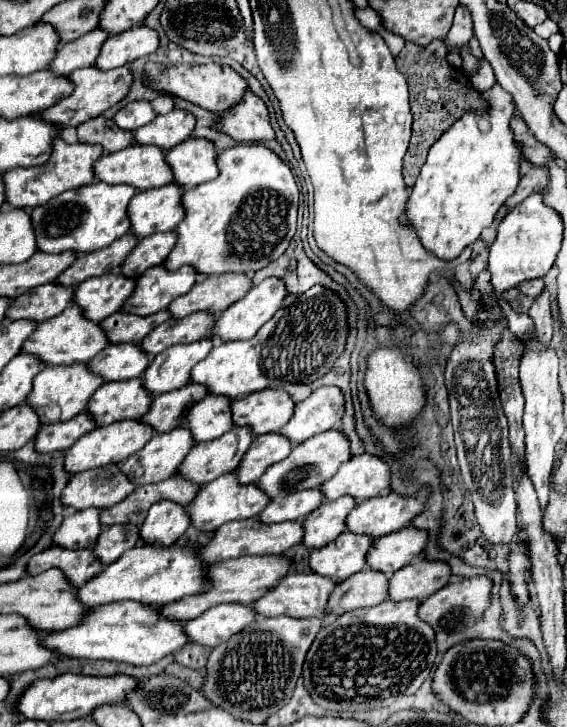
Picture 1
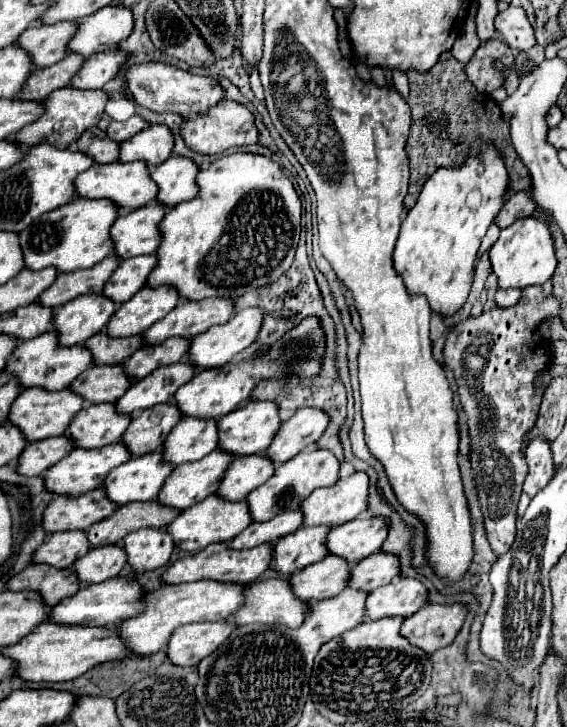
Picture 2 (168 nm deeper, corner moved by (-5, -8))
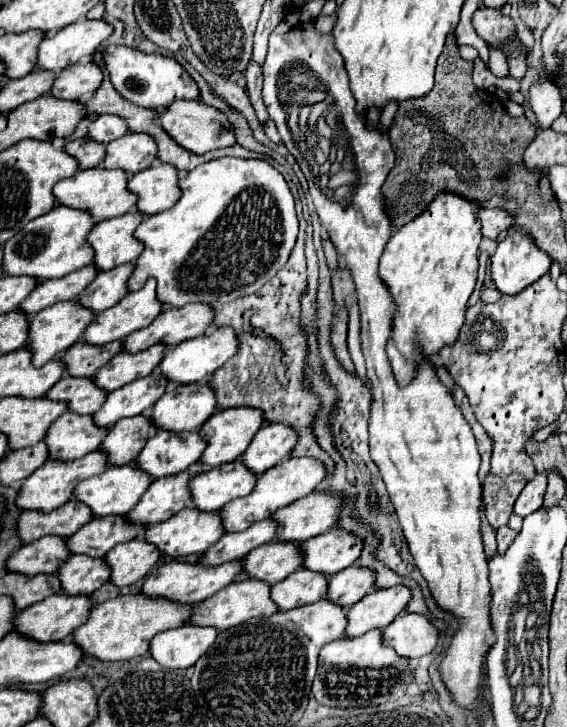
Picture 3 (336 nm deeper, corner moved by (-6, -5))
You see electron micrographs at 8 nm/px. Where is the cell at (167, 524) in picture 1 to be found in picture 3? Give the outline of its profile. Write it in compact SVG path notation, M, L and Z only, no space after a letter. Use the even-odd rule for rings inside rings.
M130 540L118 544L104 558L106 564L110 566L110 582L122 588L142 580L150 572L150 568L158 562L160 552L156 550L156 546L144 540Z

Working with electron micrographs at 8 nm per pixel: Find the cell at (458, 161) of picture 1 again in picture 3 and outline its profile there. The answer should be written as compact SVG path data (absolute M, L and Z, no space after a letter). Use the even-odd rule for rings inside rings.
M440 192L428 210L410 224L398 228L384 248L380 258L380 280L388 286L396 304L386 354L398 386L408 386L416 376L414 352L430 360L432 354L438 354L444 346L458 340L466 302L474 290L478 270L482 234L476 212L478 206L474 202L452 192Z

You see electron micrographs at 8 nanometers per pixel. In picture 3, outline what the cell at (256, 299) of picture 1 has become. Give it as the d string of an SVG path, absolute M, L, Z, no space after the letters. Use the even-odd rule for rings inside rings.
M212 328L200 338L186 340L178 346L166 348L162 362L158 364L158 370L162 376L166 376L168 382L174 384L202 384L206 380L206 374L212 374L216 368L220 368L230 356L234 356L238 350L238 338L234 336L232 328Z

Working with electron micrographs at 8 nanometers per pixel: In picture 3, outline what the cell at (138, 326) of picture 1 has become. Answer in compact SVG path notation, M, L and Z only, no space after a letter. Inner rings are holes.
M110 342L104 346L92 344L72 344L62 356L62 364L66 364L66 374L72 378L90 378L102 364L108 364L118 352L122 352L122 342Z

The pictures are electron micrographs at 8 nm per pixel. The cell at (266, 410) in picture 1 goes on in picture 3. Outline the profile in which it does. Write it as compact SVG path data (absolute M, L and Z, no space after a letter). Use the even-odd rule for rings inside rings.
M226 408L226 410L216 410L214 416L210 416L210 420L206 420L206 424L202 424L202 428L198 430L200 436L206 440L206 450L202 452L200 462L214 468L214 466L238 460L244 454L244 450L248 448L250 440L260 430L262 422L264 422L262 412L254 410L254 408Z

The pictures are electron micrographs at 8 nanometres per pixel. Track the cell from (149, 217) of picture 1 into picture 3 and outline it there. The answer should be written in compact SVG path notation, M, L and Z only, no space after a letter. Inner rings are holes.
M128 212L118 218L102 220L88 232L86 242L94 248L94 268L106 272L114 266L134 262L142 252L142 244L134 238L134 230L140 224L140 212Z

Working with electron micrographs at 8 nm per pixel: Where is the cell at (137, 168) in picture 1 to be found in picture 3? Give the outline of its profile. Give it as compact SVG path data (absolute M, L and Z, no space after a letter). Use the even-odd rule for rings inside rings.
M88 168L88 170L78 170L74 176L60 180L54 188L52 194L56 198L56 204L84 210L88 212L96 222L116 218L122 214L128 214L136 206L136 196L128 192L126 188L128 174L120 170L106 170L106 168Z

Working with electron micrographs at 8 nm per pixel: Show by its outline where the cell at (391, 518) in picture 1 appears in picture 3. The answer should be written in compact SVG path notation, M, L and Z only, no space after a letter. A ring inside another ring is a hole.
M330 528L330 532L300 544L300 552L302 568L332 576L356 562L362 552L362 542L340 528Z

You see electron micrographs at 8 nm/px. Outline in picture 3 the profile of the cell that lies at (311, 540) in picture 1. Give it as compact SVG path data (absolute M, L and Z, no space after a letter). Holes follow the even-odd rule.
M290 542L262 544L244 556L242 570L248 578L262 580L272 586L300 568L302 554L298 550L300 548Z

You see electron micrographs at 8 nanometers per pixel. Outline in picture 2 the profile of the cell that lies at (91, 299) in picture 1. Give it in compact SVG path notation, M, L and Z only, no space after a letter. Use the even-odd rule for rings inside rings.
M89 293L71 299L55 313L53 327L59 331L61 345L79 345L103 331L117 305L103 293Z

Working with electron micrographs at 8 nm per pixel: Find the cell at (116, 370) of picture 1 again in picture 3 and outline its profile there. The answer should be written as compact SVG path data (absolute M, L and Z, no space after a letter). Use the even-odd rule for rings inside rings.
M62 378L50 392L46 394L48 400L66 402L70 412L78 414L94 414L106 400L106 392L102 392L90 378Z

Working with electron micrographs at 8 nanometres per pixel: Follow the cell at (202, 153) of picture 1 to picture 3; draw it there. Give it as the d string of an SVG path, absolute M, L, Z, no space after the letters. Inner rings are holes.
M170 164L150 166L128 178L128 190L138 198L138 212L158 214L174 206L180 196L178 170Z

